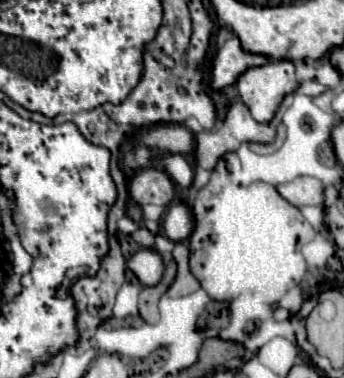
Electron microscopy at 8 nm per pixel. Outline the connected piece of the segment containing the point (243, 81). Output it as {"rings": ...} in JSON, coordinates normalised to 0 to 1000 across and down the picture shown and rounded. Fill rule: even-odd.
{"rings":[[[791,159],[767,175],[721,180],[686,228],[744,323],[785,323],[820,259],[866,233],[860,175],[843,159]]]}

